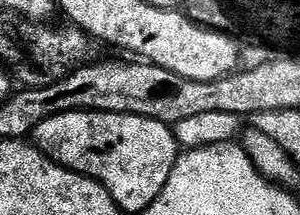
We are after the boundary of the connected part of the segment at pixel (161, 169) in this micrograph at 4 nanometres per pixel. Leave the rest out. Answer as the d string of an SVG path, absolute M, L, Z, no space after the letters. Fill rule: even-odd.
M80 109L74 113L55 115L51 119L43 119L43 123L33 129L31 141L44 157L51 158L55 164L81 173L84 177L94 177L110 191L121 188L154 188L160 191L165 186L167 170L175 167L179 156L179 146L170 126L155 119L126 113L85 113Z

